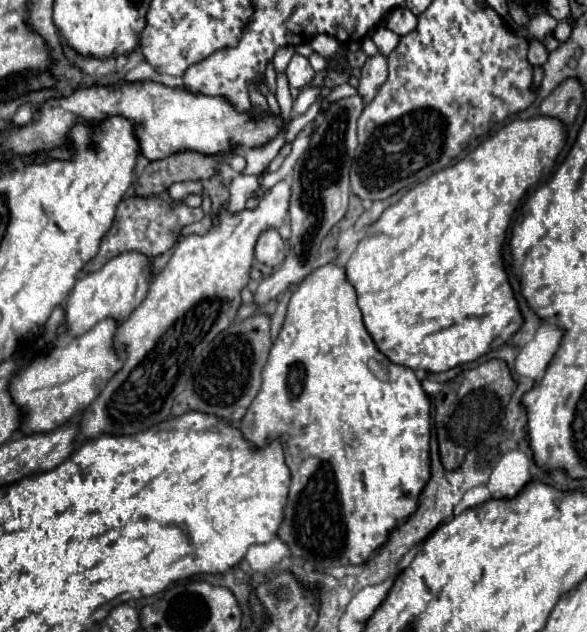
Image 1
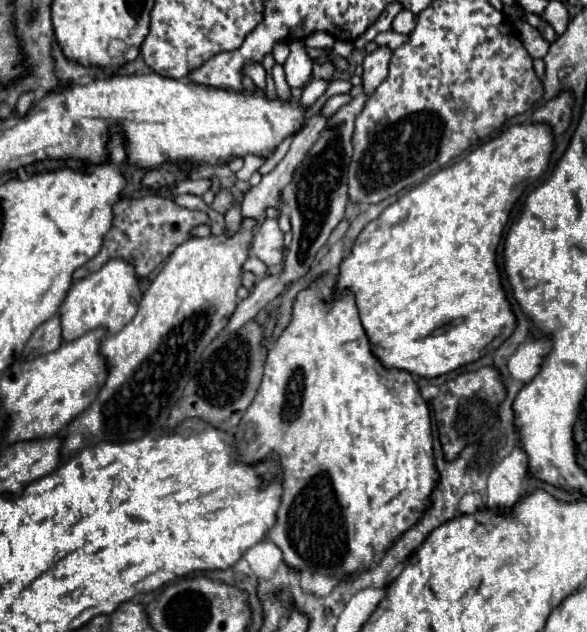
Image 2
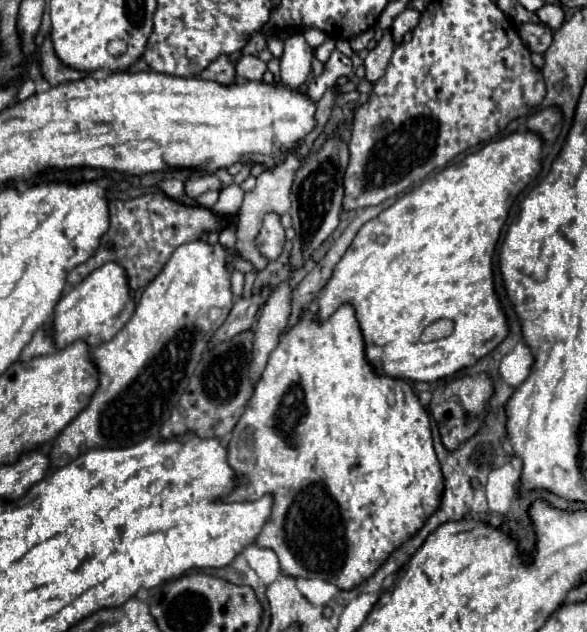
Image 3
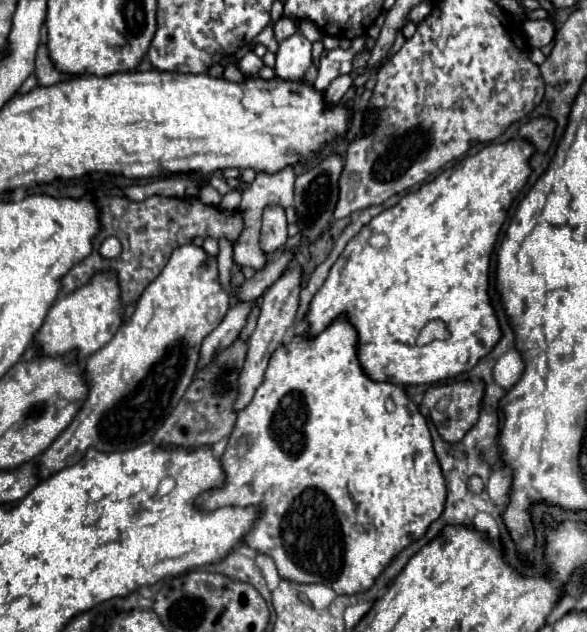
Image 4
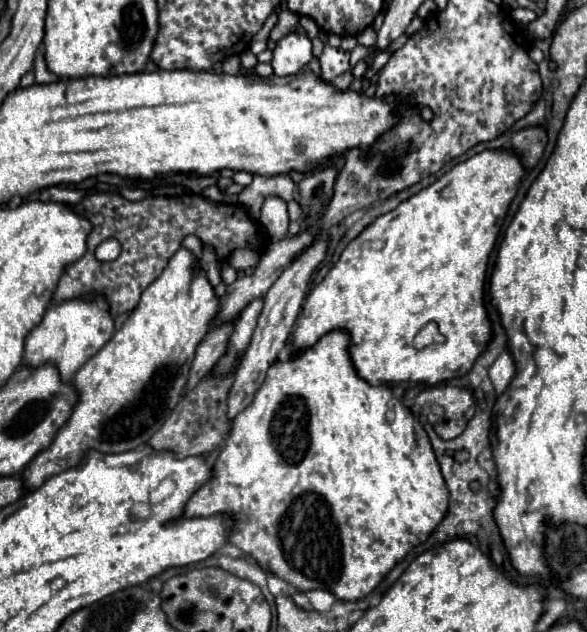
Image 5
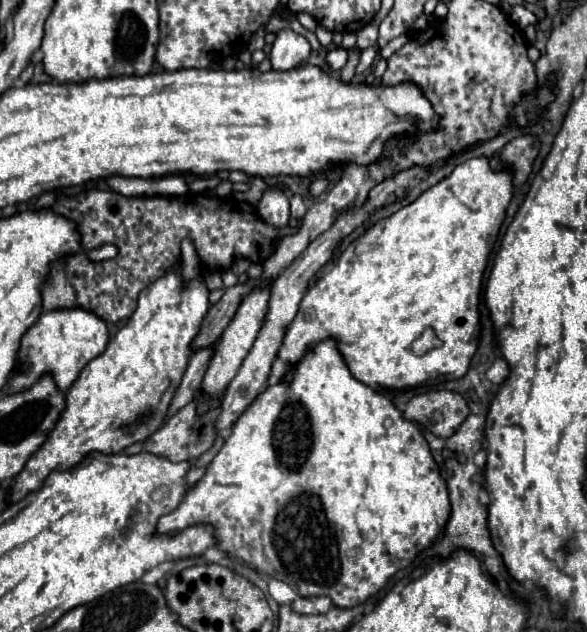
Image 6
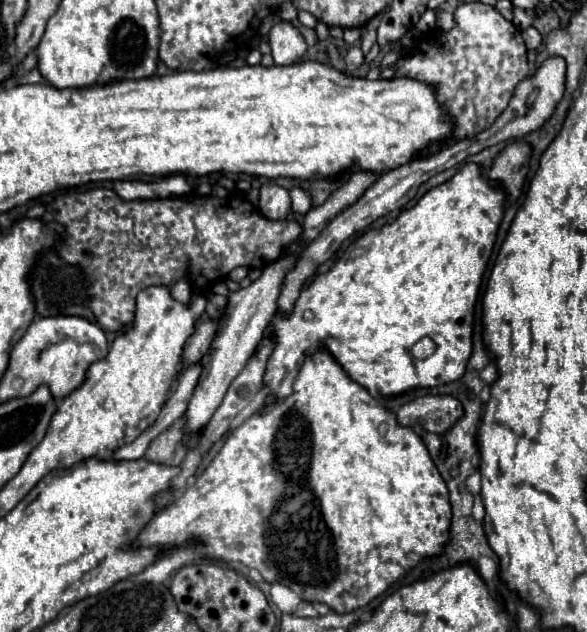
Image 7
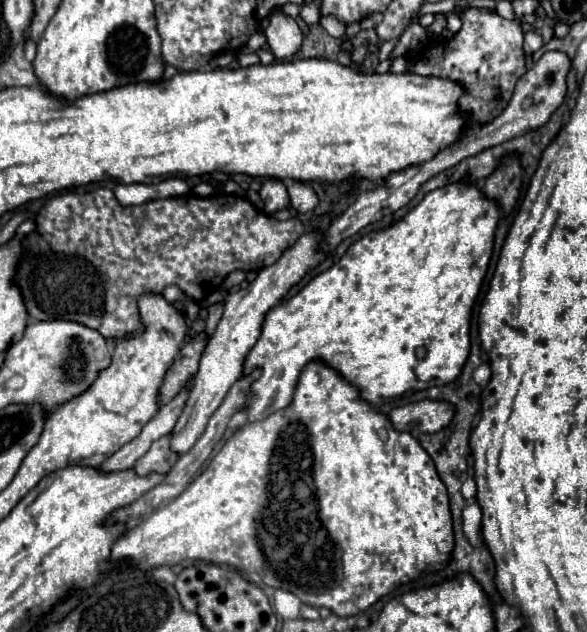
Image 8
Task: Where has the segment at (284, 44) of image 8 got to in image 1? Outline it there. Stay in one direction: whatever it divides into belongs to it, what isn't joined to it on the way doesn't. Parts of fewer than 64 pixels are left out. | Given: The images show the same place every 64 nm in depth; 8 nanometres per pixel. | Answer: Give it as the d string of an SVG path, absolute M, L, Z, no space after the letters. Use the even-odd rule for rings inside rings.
M296 54L296 56L290 60L288 70L286 70L288 84L294 86L294 88L304 88L304 86L308 86L308 84L312 82L314 74L316 74L316 72L314 72L312 66L308 64L308 58L304 58L304 56L300 56L300 54Z

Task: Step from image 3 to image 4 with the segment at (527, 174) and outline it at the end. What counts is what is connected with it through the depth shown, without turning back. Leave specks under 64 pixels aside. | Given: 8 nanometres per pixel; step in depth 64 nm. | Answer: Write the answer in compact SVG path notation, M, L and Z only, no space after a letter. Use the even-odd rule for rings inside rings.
M512 138L504 144L488 144L486 148L482 148L478 154L474 156L466 156L464 160L460 160L456 166L446 168L442 174L438 174L434 180L426 182L420 186L420 190L406 194L396 206L380 212L376 218L372 218L346 246L344 254L336 260L336 264L332 266L324 286L316 292L316 296L310 302L310 316L308 316L308 336L314 336L318 332L322 332L338 314L346 312L350 322L356 326L358 330L358 358L360 364L364 368L364 372L372 378L372 380L388 380L394 384L430 384L430 382L438 382L438 380L448 380L458 376L460 372L472 370L476 366L476 362L480 358L484 358L494 346L496 342L502 338L502 330L494 312L494 306L490 304L490 296L488 296L488 270L490 270L490 254L494 250L494 244L498 240L498 232L506 220L506 212L510 208L510 204L514 202L514 198L518 196L518 192L524 188L524 184L528 182L530 174L532 174L532 166L530 166L530 158L534 156L536 148L532 148L532 144L528 144L528 140L520 140L520 138ZM430 320L442 320L448 324L450 330L450 338L448 340L436 340L428 346L416 346L416 338L420 334L420 330L430 322Z

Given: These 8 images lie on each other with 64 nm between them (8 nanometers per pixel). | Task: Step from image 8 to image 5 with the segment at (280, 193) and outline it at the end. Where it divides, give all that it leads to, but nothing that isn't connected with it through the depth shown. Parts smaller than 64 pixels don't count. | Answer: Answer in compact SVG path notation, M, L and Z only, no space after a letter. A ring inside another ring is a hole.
M270 196L266 198L260 214L260 226L264 232L268 232L268 238L272 242L284 240L288 236L288 212L286 212L286 202Z

